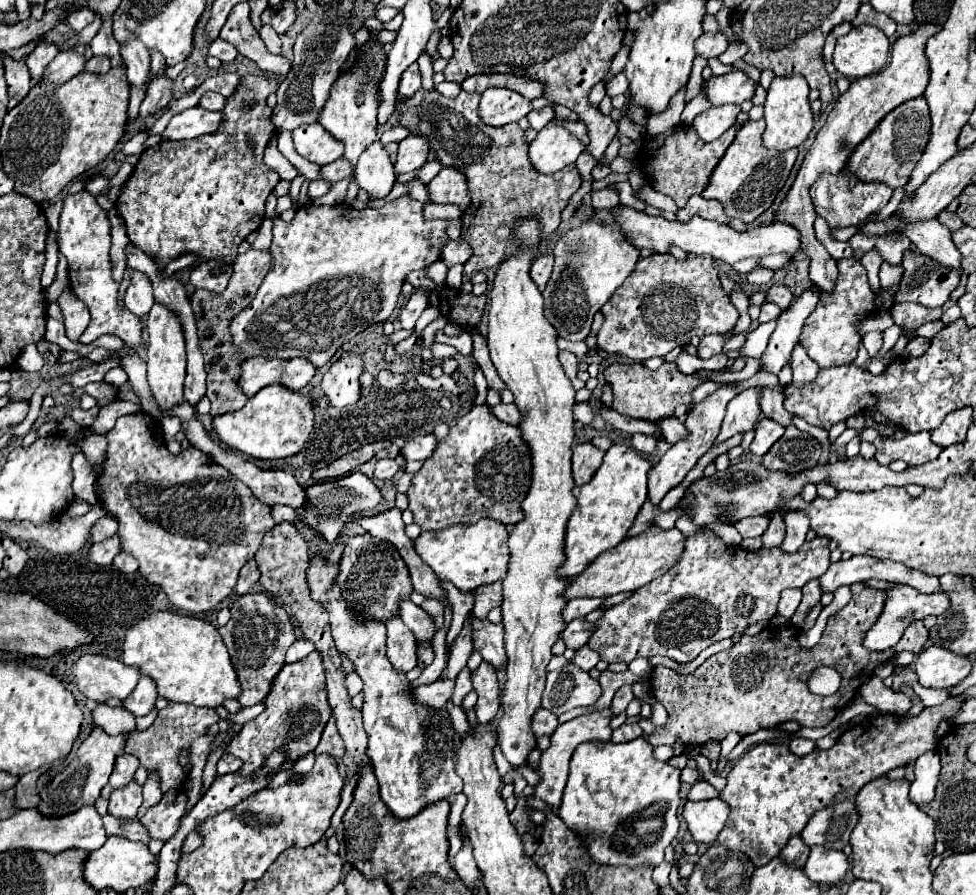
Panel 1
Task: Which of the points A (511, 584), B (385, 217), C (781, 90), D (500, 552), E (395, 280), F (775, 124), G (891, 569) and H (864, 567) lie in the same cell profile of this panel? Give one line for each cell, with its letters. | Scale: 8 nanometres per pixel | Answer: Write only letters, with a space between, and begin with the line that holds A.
A
B E
C F
D
G H

